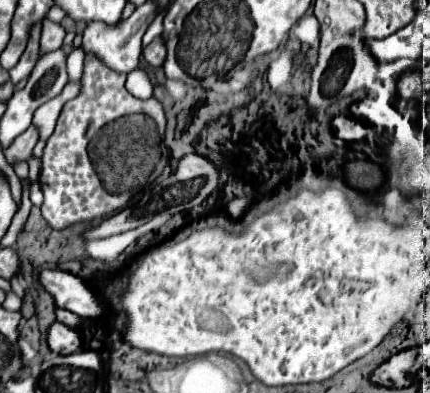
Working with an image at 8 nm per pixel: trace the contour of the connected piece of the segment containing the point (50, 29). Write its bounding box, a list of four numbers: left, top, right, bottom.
[41,19,65,53]

